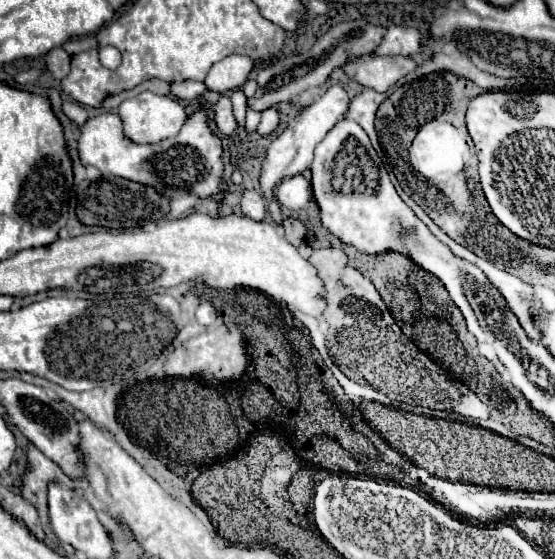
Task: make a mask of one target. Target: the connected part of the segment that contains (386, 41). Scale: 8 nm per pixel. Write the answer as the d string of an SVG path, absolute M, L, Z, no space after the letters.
M391 26L387 30L387 38L383 38L383 42L377 46L375 54L383 54L383 56L393 56L393 54L415 56L415 54L419 54L423 50L421 42L423 42L423 34L417 28Z

